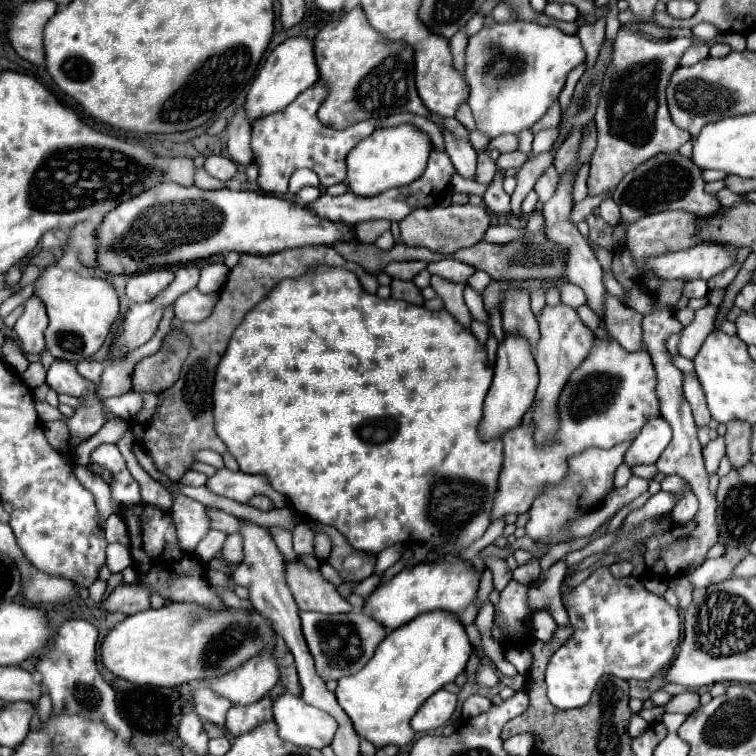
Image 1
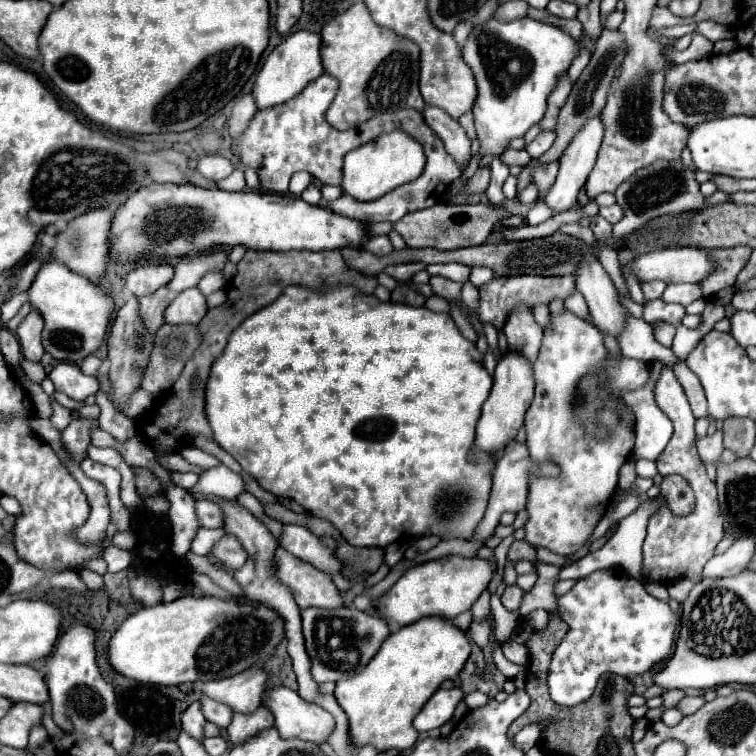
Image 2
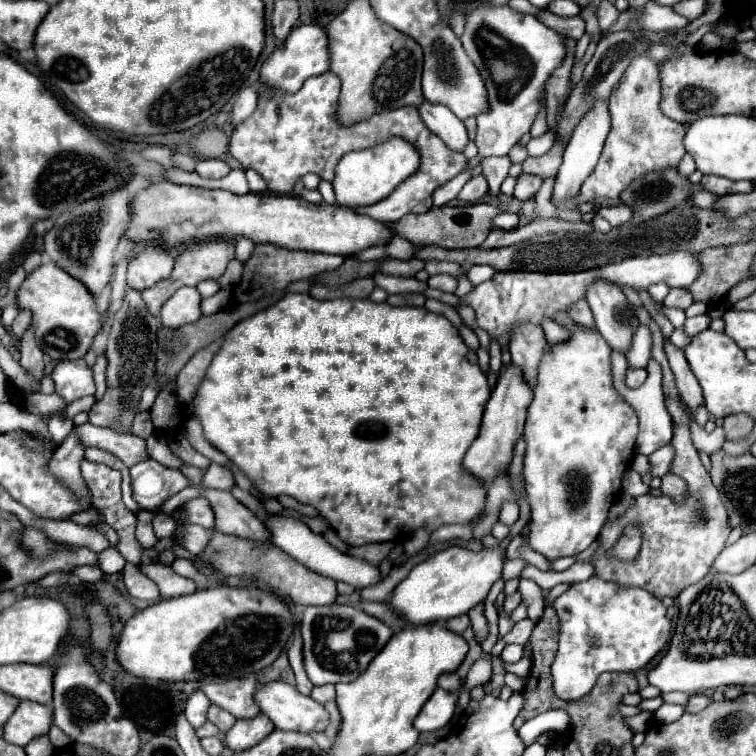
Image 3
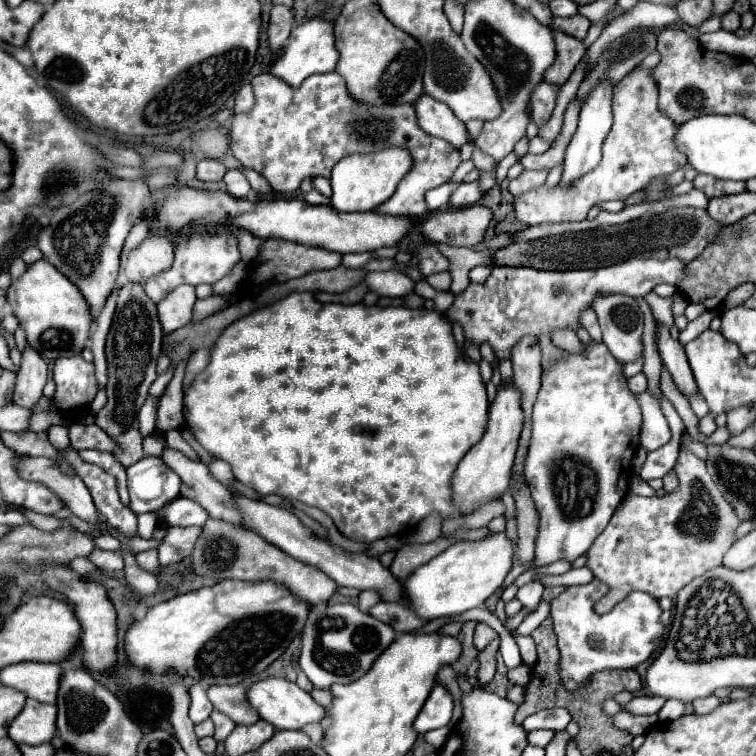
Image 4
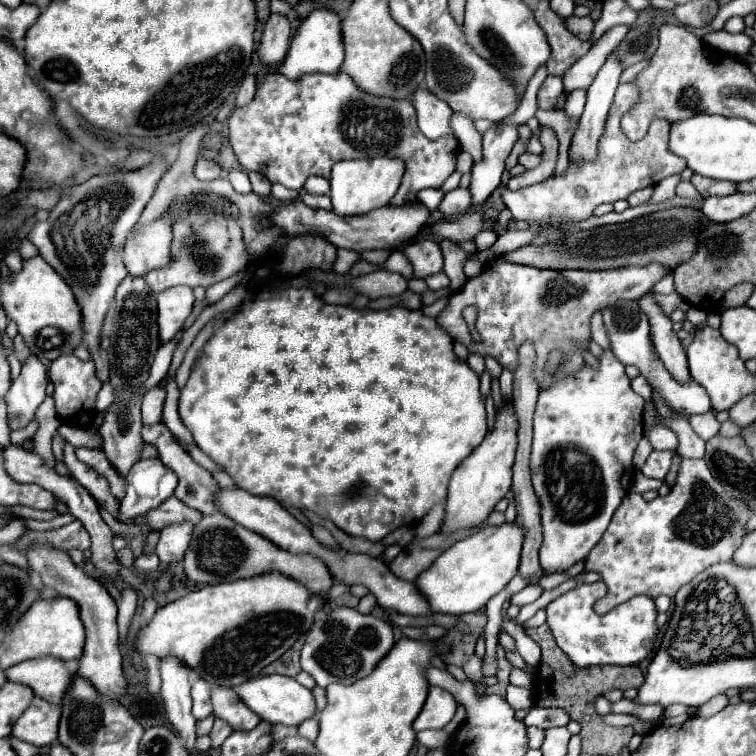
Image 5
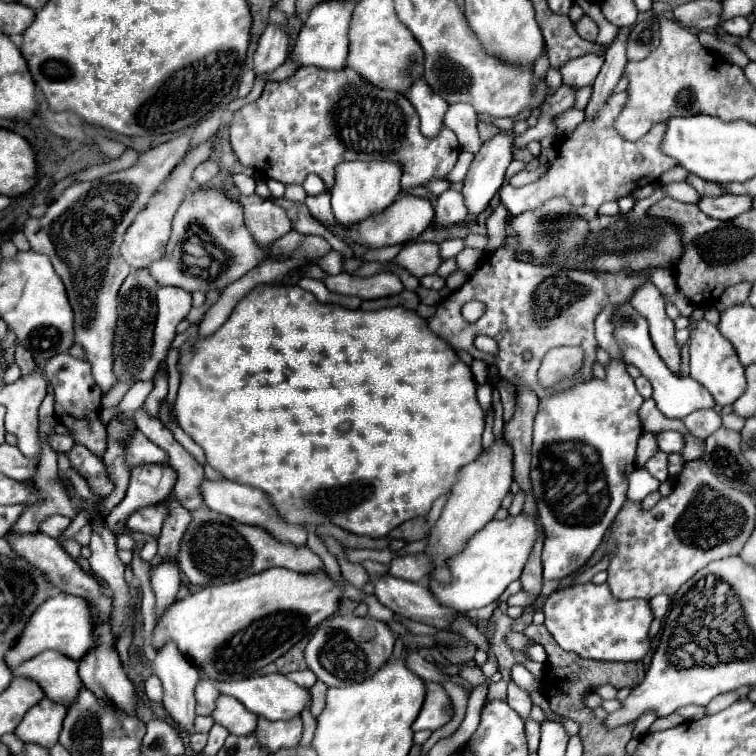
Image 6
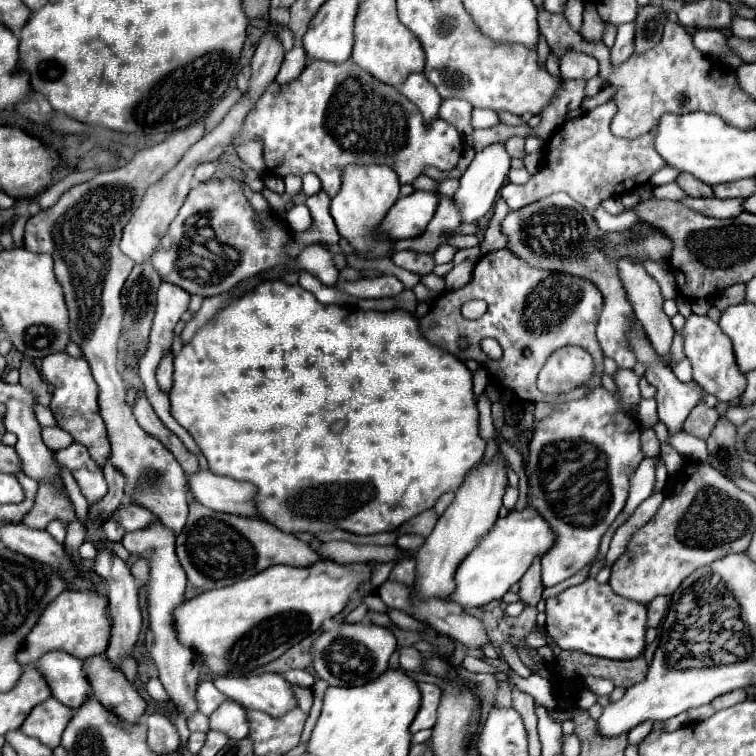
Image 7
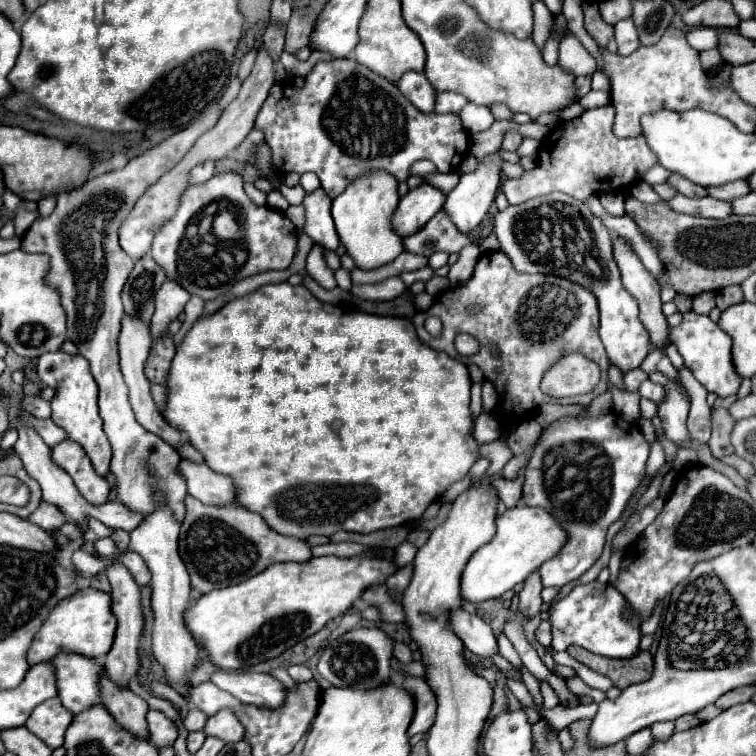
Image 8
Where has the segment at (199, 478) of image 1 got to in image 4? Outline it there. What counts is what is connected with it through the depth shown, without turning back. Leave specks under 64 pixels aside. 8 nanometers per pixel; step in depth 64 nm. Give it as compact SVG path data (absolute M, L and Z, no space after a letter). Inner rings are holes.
M144 456L128 468L130 510L134 514L156 512L180 494L182 480L160 458Z

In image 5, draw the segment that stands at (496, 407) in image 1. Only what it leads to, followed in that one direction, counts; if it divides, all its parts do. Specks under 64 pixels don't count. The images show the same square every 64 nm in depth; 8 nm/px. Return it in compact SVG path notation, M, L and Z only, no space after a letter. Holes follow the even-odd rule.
M504 398L502 406L496 408L494 416L494 428L492 432L482 440L480 446L474 448L474 452L460 462L456 472L452 474L450 488L448 488L448 504L446 504L446 518L442 524L442 532L452 532L460 528L472 528L480 522L484 522L490 512L494 510L494 504L506 496L512 482L512 464L514 464L514 452L518 444L518 418L512 400Z

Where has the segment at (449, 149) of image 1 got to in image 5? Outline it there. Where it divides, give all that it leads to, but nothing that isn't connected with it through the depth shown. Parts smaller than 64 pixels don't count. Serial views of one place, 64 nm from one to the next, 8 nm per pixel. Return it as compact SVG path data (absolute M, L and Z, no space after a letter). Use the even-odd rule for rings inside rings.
M420 88L420 92L412 96L412 104L418 114L418 128L426 138L436 140L442 136L454 136L454 130L450 126L450 118L454 112L448 108L448 104L444 104L444 100Z

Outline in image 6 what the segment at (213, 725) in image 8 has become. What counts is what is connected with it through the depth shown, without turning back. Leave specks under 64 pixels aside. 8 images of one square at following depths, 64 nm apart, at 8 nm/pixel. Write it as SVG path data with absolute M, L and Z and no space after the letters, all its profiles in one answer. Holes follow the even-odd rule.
M226 694L218 696L212 718L214 718L214 722L228 728L230 734L236 734L236 736L254 732L256 724L258 724L258 716L254 712L248 712L244 708L244 704L240 704L236 698L226 696Z

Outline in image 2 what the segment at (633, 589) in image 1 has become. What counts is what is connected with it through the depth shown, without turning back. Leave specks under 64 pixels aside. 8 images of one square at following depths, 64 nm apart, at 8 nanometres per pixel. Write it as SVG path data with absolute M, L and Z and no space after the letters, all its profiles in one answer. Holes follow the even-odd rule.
M596 570L560 596L558 608L562 620L570 626L548 670L550 698L560 706L586 702L598 678L606 672L624 678L638 676L652 670L662 660L668 660L672 654L678 618L664 600L650 596L640 580L610 570Z

